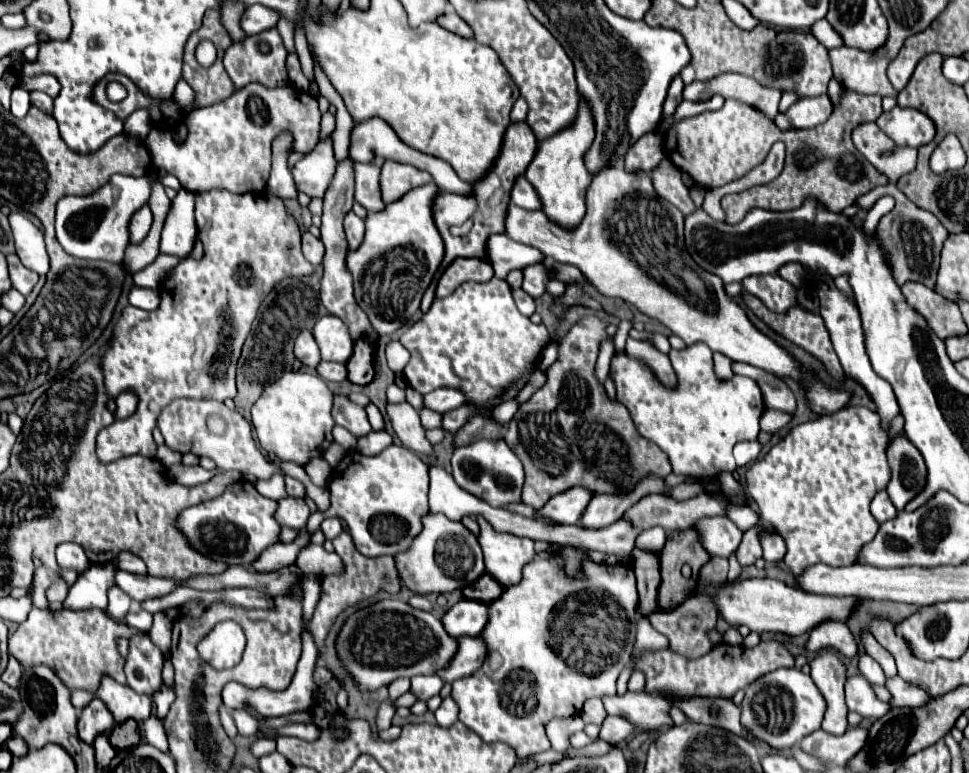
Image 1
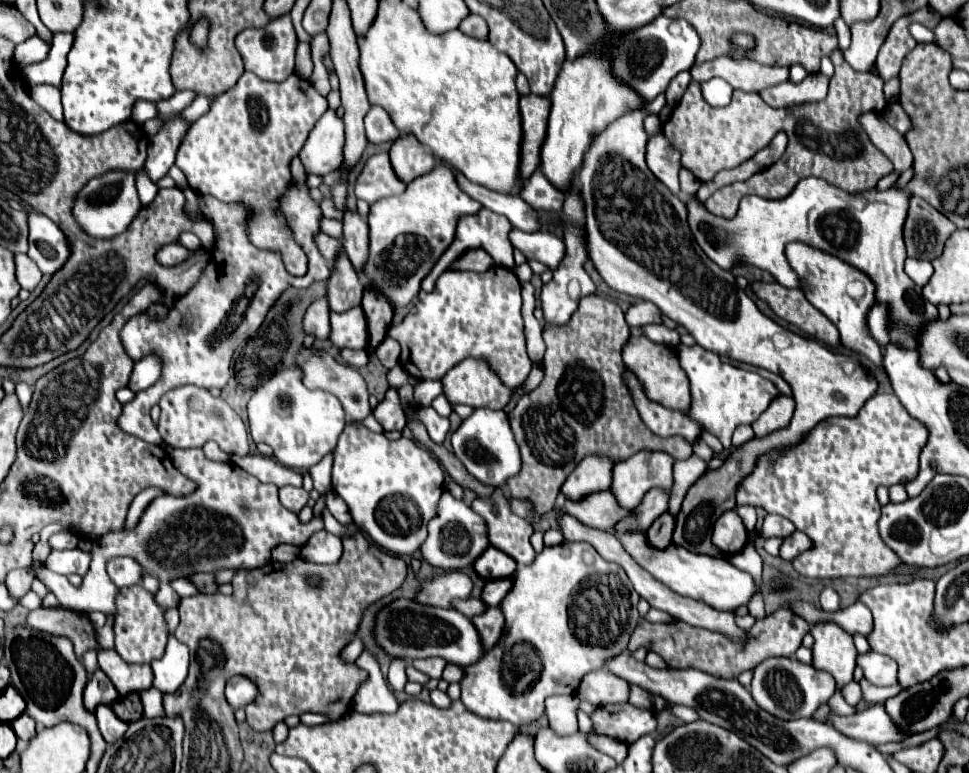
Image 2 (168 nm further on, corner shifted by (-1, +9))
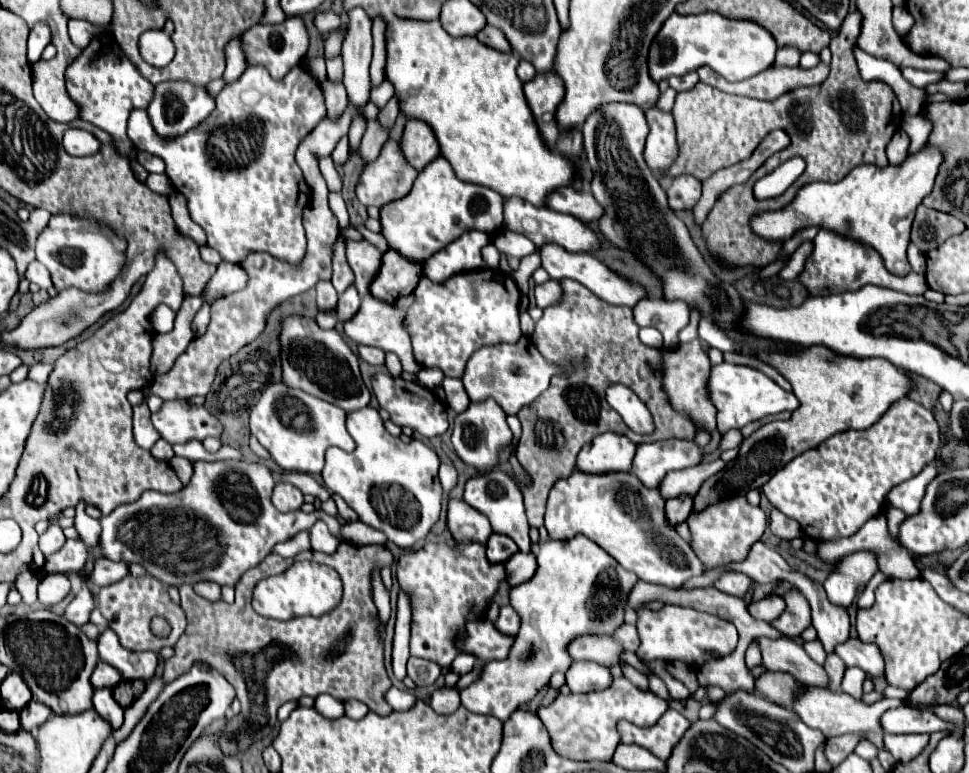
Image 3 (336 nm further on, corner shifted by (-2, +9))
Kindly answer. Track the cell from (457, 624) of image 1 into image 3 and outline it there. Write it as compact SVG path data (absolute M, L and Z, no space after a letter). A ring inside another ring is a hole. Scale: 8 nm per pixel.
M530 551L530 553L514 553L508 561L506 561L506 569L508 569L508 581L510 585L520 585L524 583L528 577L534 575L538 563L536 563L536 555Z

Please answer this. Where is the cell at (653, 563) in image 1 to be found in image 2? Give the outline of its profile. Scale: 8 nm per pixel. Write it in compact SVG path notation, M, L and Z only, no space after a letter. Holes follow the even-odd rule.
M663 513L661 517L657 517L653 521L653 525L645 531L647 535L647 543L655 549L667 549L667 545L671 543L671 533L675 527L675 519L669 513Z

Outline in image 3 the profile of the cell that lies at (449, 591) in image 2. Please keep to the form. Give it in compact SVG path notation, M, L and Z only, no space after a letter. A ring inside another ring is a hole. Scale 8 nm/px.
M426 543L420 549L404 551L396 563L396 575L402 589L412 589L412 601L416 601L416 613L412 615L412 639L410 639L410 655L428 659L438 663L440 667L448 667L454 657L460 653L456 647L458 637L466 633L468 617L476 617L476 621L486 619L486 609L492 603L500 583L506 579L504 563L490 563L486 557L486 545L482 543L456 543L454 547L446 543Z

